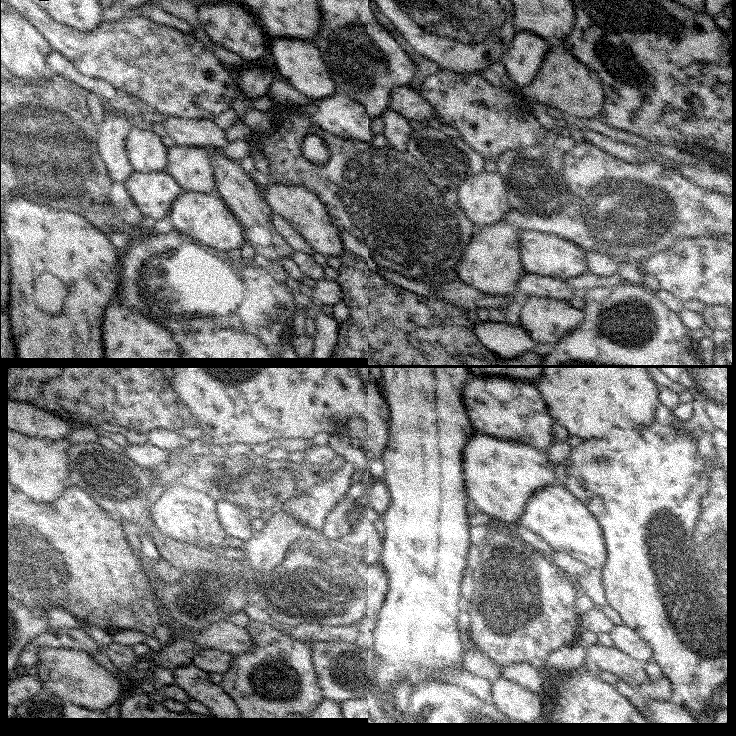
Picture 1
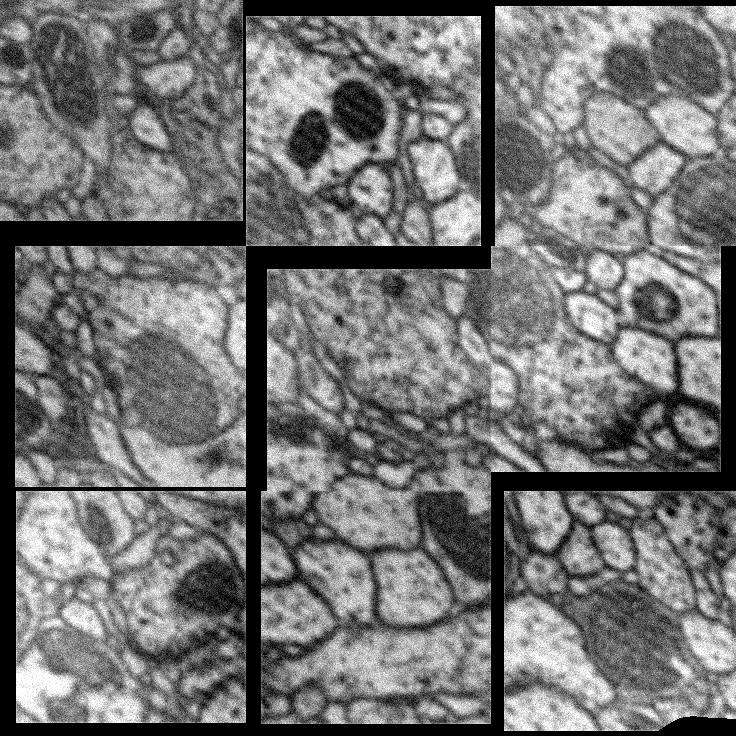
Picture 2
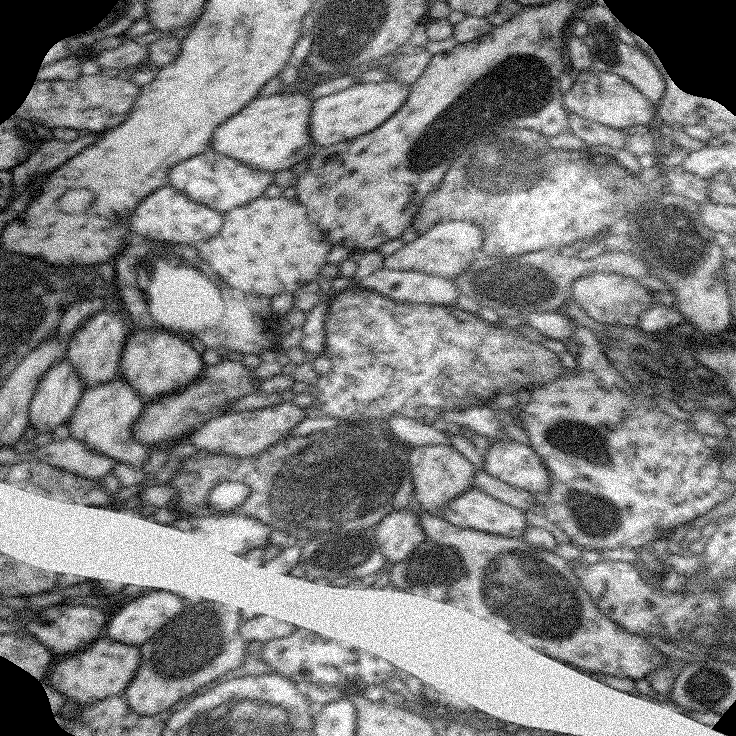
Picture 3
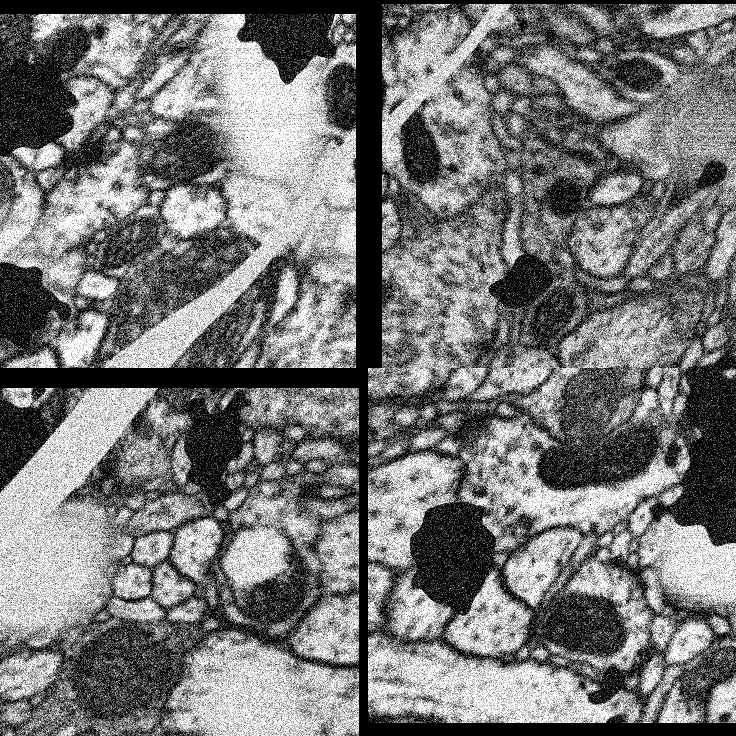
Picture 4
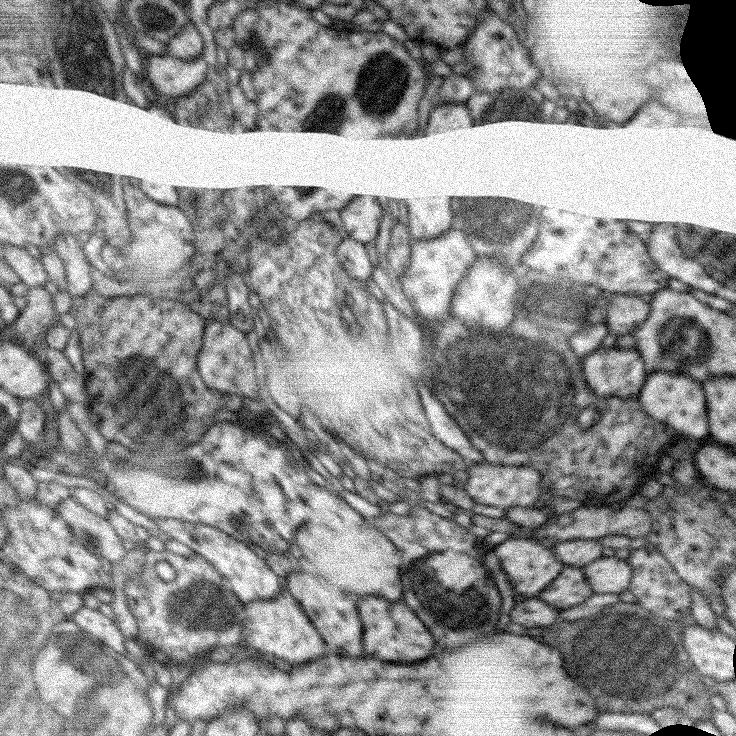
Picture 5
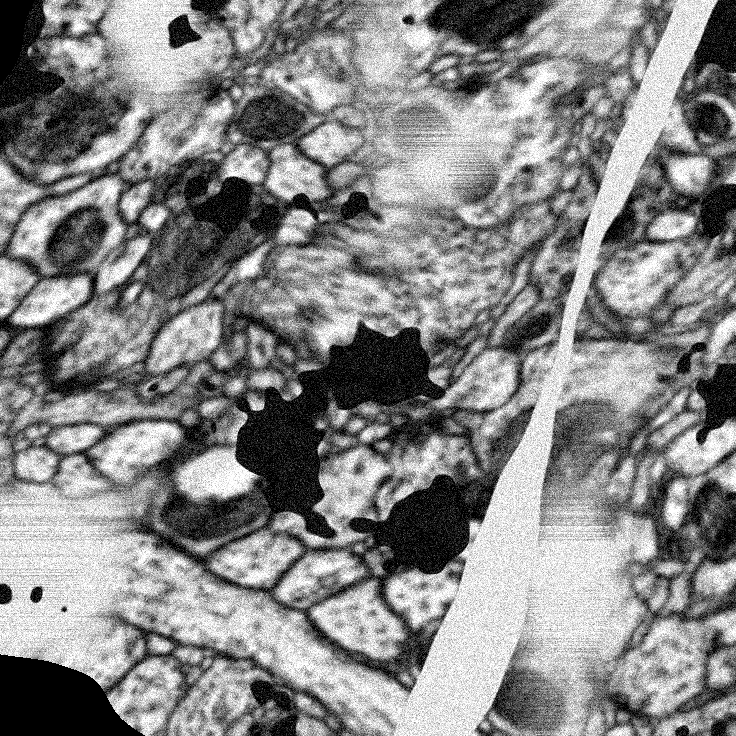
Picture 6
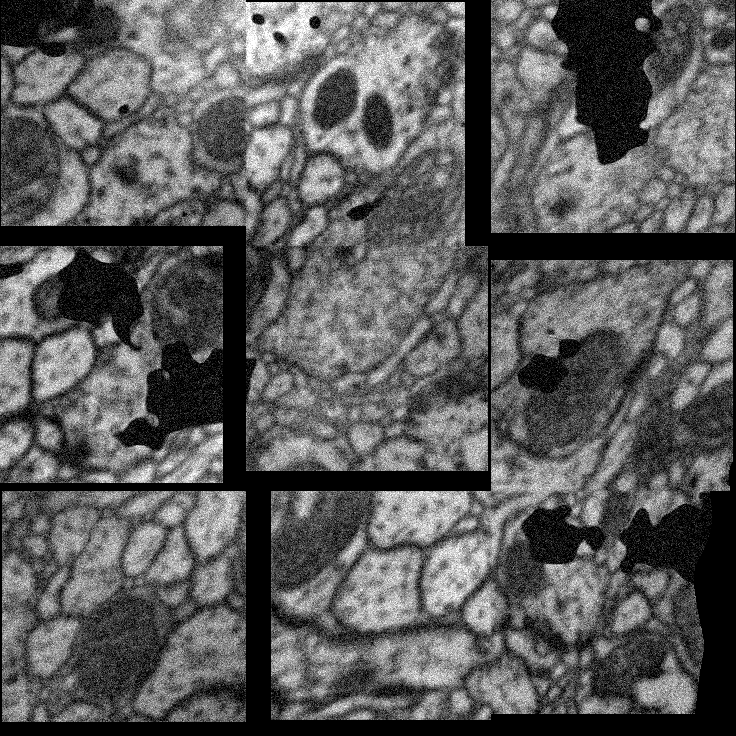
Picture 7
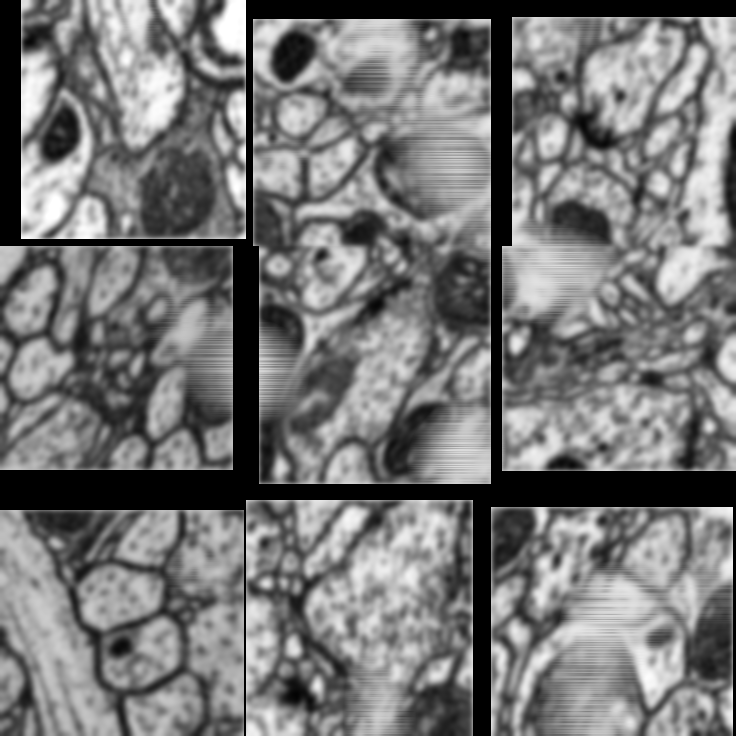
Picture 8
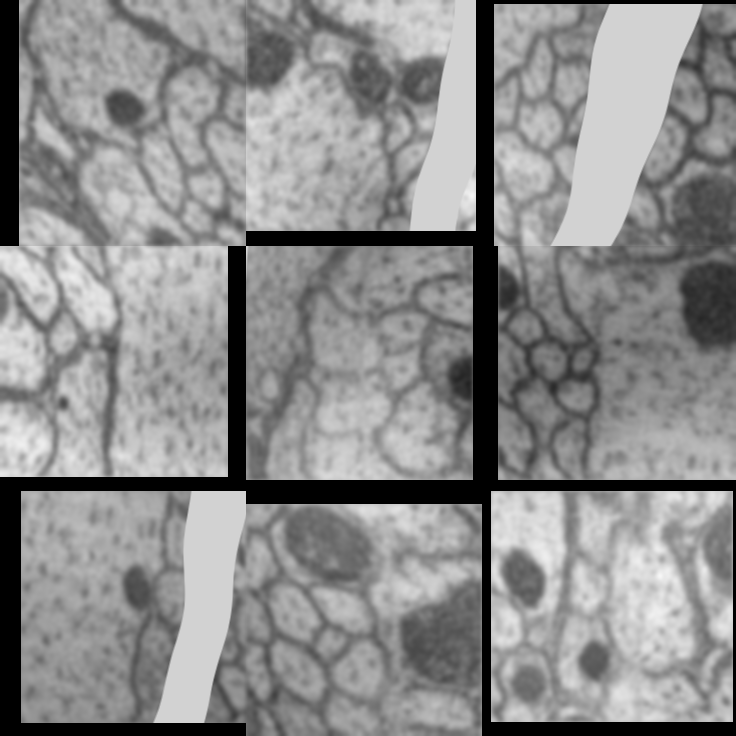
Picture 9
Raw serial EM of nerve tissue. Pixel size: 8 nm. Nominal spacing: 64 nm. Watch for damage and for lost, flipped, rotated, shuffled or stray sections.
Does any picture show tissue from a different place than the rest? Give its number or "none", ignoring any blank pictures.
9

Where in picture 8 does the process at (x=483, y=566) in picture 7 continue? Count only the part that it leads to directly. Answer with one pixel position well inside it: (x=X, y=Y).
(x=138, y=654)

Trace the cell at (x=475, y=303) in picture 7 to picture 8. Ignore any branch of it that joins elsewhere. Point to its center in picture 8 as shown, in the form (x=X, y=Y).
(x=349, y=476)

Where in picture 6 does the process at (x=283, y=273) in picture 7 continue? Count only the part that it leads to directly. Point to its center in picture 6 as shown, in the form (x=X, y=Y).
(x=248, y=265)

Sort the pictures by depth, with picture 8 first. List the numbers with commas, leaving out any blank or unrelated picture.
8, 3, 1, 4, 6, 5, 2, 7

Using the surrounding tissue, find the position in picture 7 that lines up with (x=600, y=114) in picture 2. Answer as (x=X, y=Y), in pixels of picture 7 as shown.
(x=131, y=73)

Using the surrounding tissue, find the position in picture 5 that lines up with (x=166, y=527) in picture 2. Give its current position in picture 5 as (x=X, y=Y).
(x=155, y=543)

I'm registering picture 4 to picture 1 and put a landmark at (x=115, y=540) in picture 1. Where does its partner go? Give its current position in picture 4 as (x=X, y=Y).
(x=609, y=318)

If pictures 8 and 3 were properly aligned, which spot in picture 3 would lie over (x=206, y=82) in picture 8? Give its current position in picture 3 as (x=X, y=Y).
(x=114, y=280)

